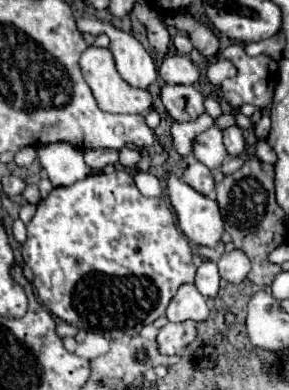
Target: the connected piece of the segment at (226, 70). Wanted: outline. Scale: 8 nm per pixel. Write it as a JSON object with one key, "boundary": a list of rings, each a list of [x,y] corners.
{"boundary":[[[219,59],[217,63],[209,66],[207,69],[207,77],[214,86],[220,87],[221,83],[230,77],[234,77],[237,74],[237,69],[227,59]]]}

